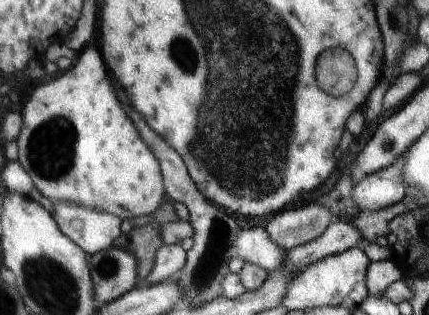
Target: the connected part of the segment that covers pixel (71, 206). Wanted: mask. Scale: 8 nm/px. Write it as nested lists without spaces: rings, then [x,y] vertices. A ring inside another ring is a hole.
[[[55,201],[53,204],[52,217],[55,219],[57,226],[77,246],[80,246],[86,252],[87,256],[111,248],[113,242],[123,234],[120,227],[122,219],[117,218],[115,215],[65,201]]]

